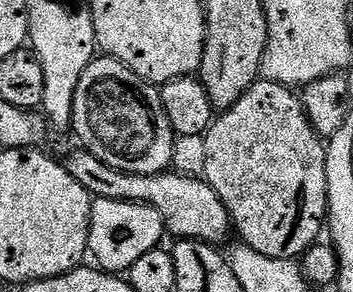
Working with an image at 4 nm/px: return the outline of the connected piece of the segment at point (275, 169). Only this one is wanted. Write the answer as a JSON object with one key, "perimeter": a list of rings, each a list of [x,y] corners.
{"perimeter":[[[259,79],[244,98],[228,111],[221,113],[205,134],[208,162],[204,179],[216,190],[230,215],[235,233],[242,235],[241,243],[268,258],[297,261],[306,251],[319,243],[327,223],[326,149],[323,137],[310,124],[303,101],[291,89],[270,80]]]}

